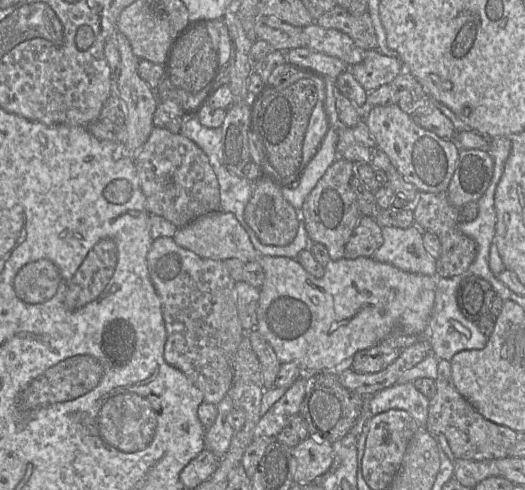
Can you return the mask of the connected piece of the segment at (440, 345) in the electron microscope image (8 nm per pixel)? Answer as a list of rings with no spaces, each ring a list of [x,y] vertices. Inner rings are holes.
[[[466,273],[450,278],[436,277],[434,307],[428,324],[428,341],[431,352],[438,359],[451,361],[452,357],[464,350],[481,350],[488,341],[478,329],[478,326],[467,320],[460,312],[457,303],[457,289]]]

